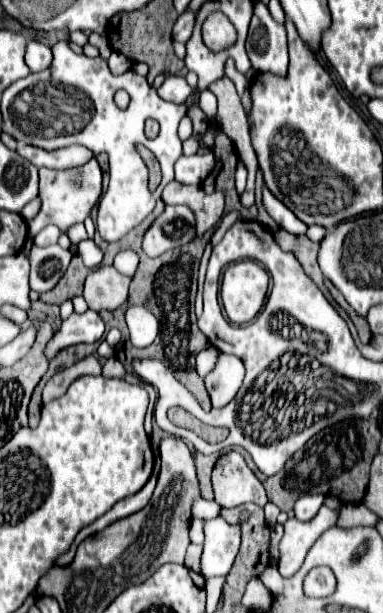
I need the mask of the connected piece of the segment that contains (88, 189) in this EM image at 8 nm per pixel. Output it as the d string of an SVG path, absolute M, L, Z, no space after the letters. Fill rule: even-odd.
M90 160L86 166L76 170L40 170L40 196L42 196L42 208L34 220L28 222L28 234L34 236L40 228L48 224L56 224L60 230L66 232L68 226L76 222L84 222L92 208L98 204L102 194L102 172L96 160Z

